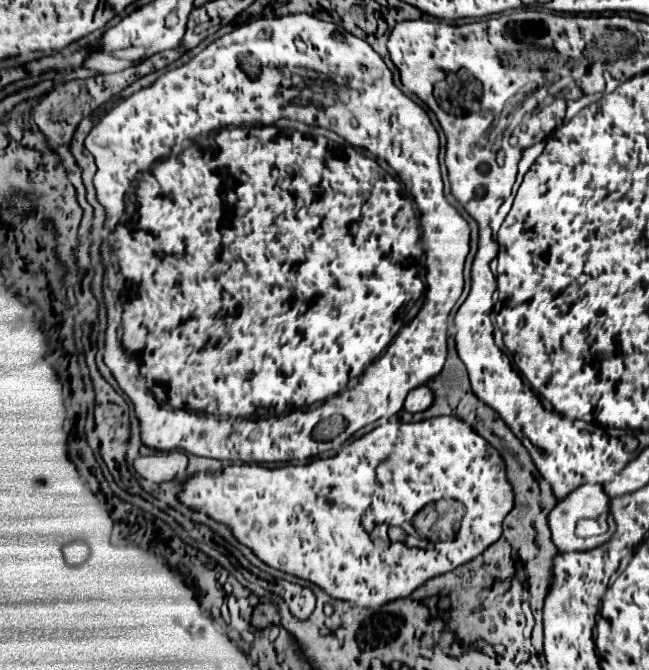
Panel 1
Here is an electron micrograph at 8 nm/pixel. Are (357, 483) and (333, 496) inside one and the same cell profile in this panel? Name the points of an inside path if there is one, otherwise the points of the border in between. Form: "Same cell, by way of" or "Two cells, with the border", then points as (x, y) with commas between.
Same cell, by way of (346, 482)

